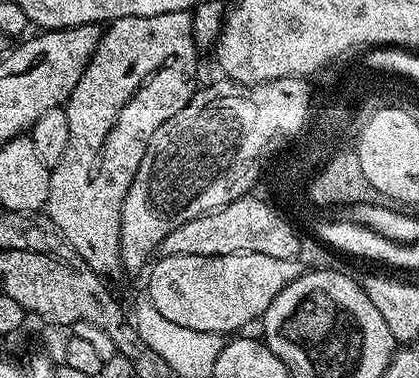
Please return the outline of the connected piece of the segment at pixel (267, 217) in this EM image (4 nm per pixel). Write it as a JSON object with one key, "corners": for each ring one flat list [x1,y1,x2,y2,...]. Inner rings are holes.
{"corners":[[250,193,231,201,226,207,212,211,209,215,195,217,195,221,187,221,187,225,179,225,175,233,171,233,161,242,161,255,242,255,243,253,267,253,267,257,287,257,296,259,302,254,303,239,294,235,285,223,281,222,273,212,257,203,256,194]]}

